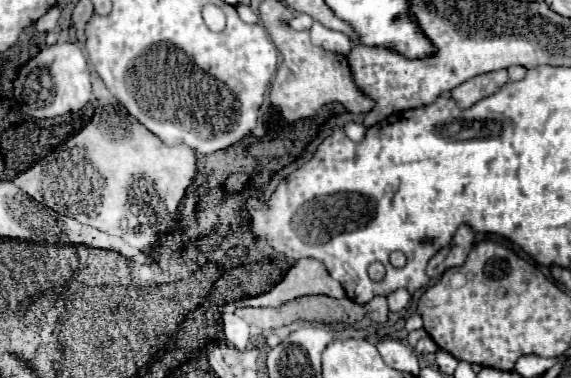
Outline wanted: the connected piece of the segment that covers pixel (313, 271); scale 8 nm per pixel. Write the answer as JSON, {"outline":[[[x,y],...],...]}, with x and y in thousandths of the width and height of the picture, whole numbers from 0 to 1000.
{"outline":[[[529,683],[522,688],[497,741],[490,741],[476,767],[445,783],[445,788],[424,788],[392,804],[392,825],[403,820],[410,825],[420,810],[490,810],[497,799],[508,799],[525,783],[543,783],[543,778],[567,778],[578,788],[606,788],[606,772],[599,767],[599,751],[588,746],[571,704],[550,683]]]}

